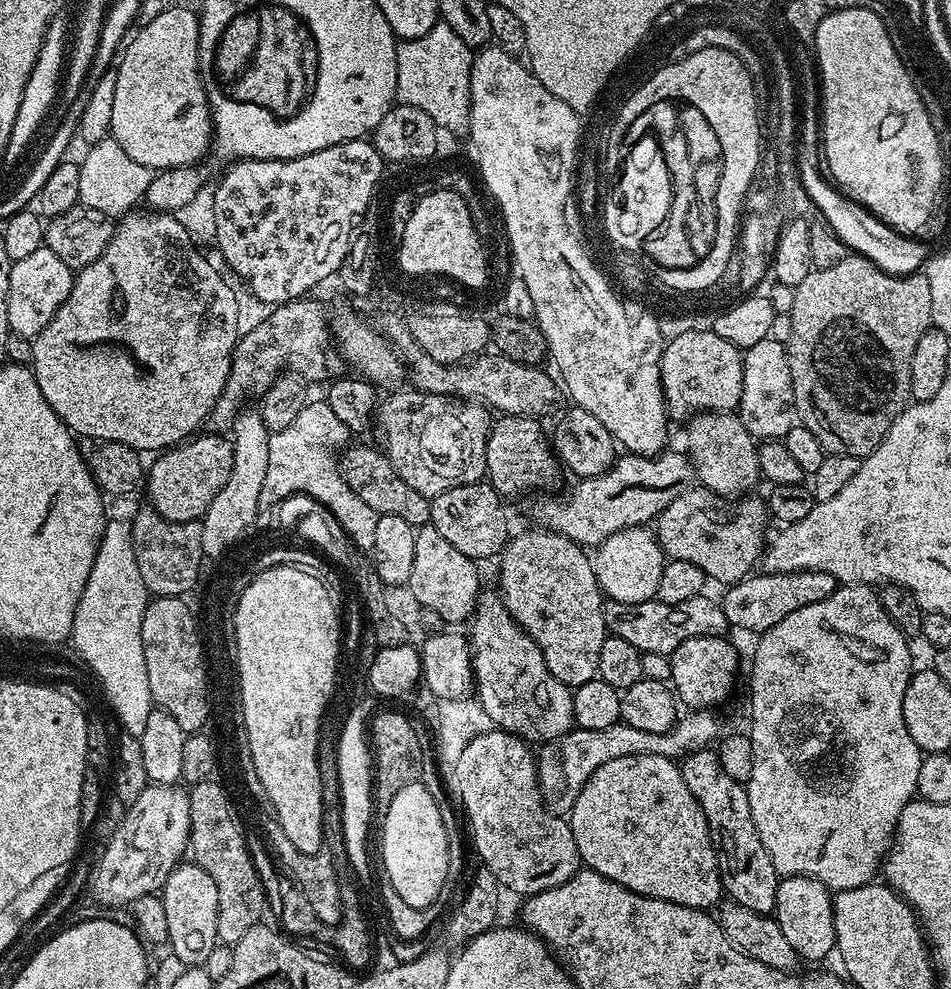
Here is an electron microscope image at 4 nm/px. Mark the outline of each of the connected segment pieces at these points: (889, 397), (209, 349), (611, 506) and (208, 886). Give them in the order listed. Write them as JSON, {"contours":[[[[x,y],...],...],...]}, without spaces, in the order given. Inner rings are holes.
{"contours":[[[[850,254],[834,266],[813,268],[812,272],[806,274],[805,280],[795,290],[794,310],[790,313],[792,317],[790,342],[786,347],[799,423],[804,424],[806,430],[810,430],[810,434],[814,434],[814,438],[818,438],[818,442],[822,442],[825,453],[850,454],[861,458],[869,456],[880,445],[882,438],[886,438],[890,426],[894,426],[894,422],[904,413],[904,409],[908,407],[912,400],[910,362],[914,362],[914,350],[918,346],[918,338],[922,338],[922,334],[926,334],[932,327],[930,282],[926,282],[926,278],[922,274],[897,276],[890,272],[883,272],[879,266],[867,260],[866,257],[859,254]]],[[[133,210],[119,217],[115,232],[101,257],[75,273],[66,302],[62,302],[54,318],[50,318],[48,325],[32,340],[30,367],[36,373],[42,398],[46,398],[54,414],[58,414],[60,421],[72,429],[77,437],[106,438],[110,442],[122,442],[140,452],[156,454],[189,439],[199,429],[196,427],[211,417],[212,408],[222,395],[230,374],[232,352],[241,331],[240,304],[236,301],[235,290],[220,277],[219,270],[203,256],[204,252],[192,243],[190,234],[175,220],[173,213],[140,211]]],[[[665,450],[659,456],[617,455],[605,472],[585,476],[575,481],[572,493],[564,496],[544,496],[532,504],[532,516],[537,525],[557,532],[585,549],[595,549],[610,534],[618,530],[638,528],[655,521],[678,494],[694,484],[694,467],[683,451]]],[[[181,862],[165,878],[162,897],[171,955],[182,958],[186,966],[204,966],[218,943],[218,886],[214,886],[214,878],[194,862]]]]}

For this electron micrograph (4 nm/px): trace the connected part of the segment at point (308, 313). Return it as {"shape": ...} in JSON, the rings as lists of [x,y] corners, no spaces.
{"shape":[[[307,296],[275,305],[263,321],[257,321],[254,324],[256,327],[256,384],[267,384],[270,387],[280,372],[285,371],[287,367],[299,372],[300,376],[310,384],[314,384],[315,381],[326,384],[345,373],[346,361],[341,356],[340,349],[331,334],[330,314],[328,316],[325,306],[320,301],[312,299],[313,297]]]}

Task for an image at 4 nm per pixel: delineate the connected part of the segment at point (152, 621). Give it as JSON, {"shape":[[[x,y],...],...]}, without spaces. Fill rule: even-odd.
{"shape":[[[157,596],[149,599],[146,614],[142,614],[142,650],[146,654],[146,678],[150,678],[153,705],[170,714],[185,733],[193,734],[208,724],[207,714],[210,710],[204,701],[204,677],[200,667],[199,644],[196,643],[195,628],[188,610],[189,608],[184,608],[184,605],[177,603],[172,597]]]}

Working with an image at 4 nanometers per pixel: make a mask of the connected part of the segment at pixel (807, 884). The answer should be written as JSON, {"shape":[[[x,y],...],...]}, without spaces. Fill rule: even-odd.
{"shape":[[[785,876],[779,881],[774,919],[801,961],[824,960],[833,955],[836,947],[833,899],[826,885],[809,876]]]}

